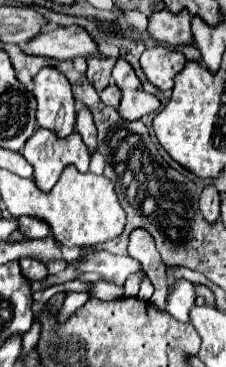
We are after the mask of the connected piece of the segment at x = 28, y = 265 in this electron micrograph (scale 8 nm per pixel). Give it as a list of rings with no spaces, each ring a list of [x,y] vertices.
[[[24,257],[19,259],[20,267],[30,281],[43,280],[48,276],[47,268],[44,263]]]

